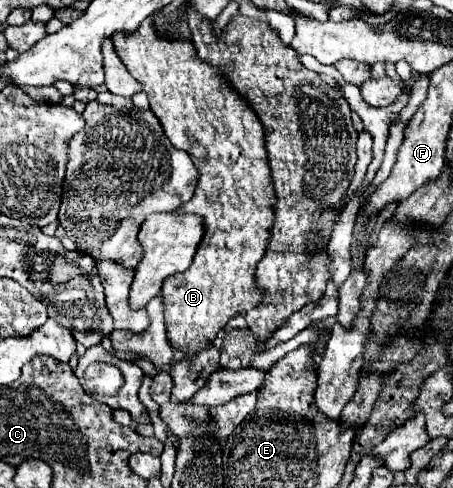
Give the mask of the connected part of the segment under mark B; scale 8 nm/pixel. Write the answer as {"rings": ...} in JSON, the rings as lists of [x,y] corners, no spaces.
{"rings":[[[148,16],[134,32],[114,32],[112,42],[128,72],[144,86],[150,108],[158,116],[172,146],[188,152],[200,172],[200,182],[192,200],[182,204],[182,208],[176,212],[202,216],[206,234],[198,246],[198,252],[194,254],[192,266],[186,272],[168,278],[162,286],[166,338],[172,348],[182,350],[186,356],[194,356],[212,346],[216,334],[232,316],[246,314],[262,304],[264,292],[256,284],[256,264],[262,260],[266,244],[270,242],[270,228],[274,224],[272,208],[276,206],[276,198],[268,170],[264,126],[254,108],[248,106],[226,80],[226,70],[210,66],[198,58],[190,38],[166,38],[164,34],[156,32],[152,20],[154,16]]]}

